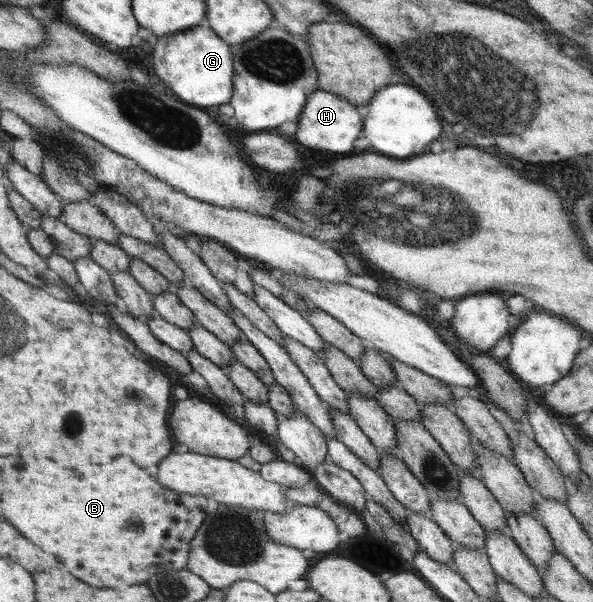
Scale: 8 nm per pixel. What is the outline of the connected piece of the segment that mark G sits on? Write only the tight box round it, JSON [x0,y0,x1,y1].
[151,27,234,106]

